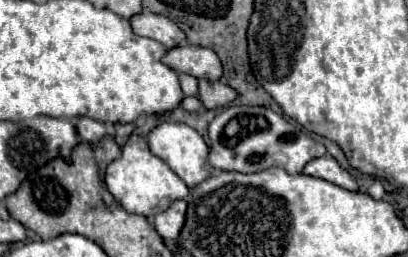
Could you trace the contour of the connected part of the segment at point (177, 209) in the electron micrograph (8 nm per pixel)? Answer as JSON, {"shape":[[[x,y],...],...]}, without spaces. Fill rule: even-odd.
{"shape":[[[175,200],[165,212],[159,212],[151,218],[151,226],[163,240],[177,240],[179,228],[183,228],[183,216],[187,210],[187,200]]]}

